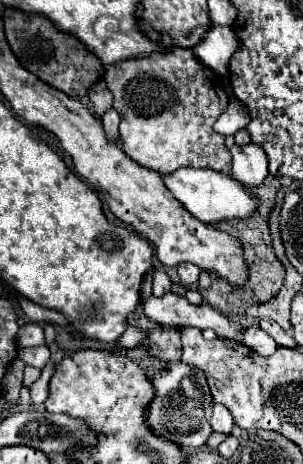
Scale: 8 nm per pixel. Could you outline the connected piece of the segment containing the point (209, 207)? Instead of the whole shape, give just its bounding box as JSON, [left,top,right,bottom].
[163,167,257,223]

